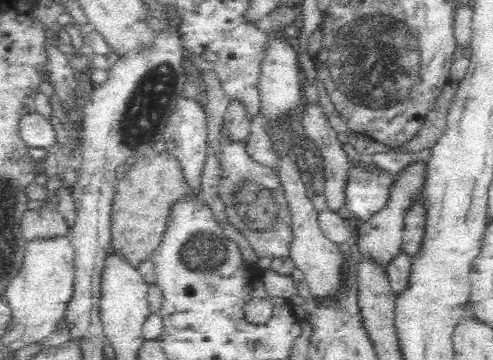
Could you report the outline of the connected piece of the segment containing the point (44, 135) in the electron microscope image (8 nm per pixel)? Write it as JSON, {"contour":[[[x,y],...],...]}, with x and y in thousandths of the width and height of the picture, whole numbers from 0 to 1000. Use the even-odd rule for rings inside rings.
{"contour":[[[79,314],[55,317],[39,344],[43,381],[61,408],[97,417],[118,400],[108,344]]]}

